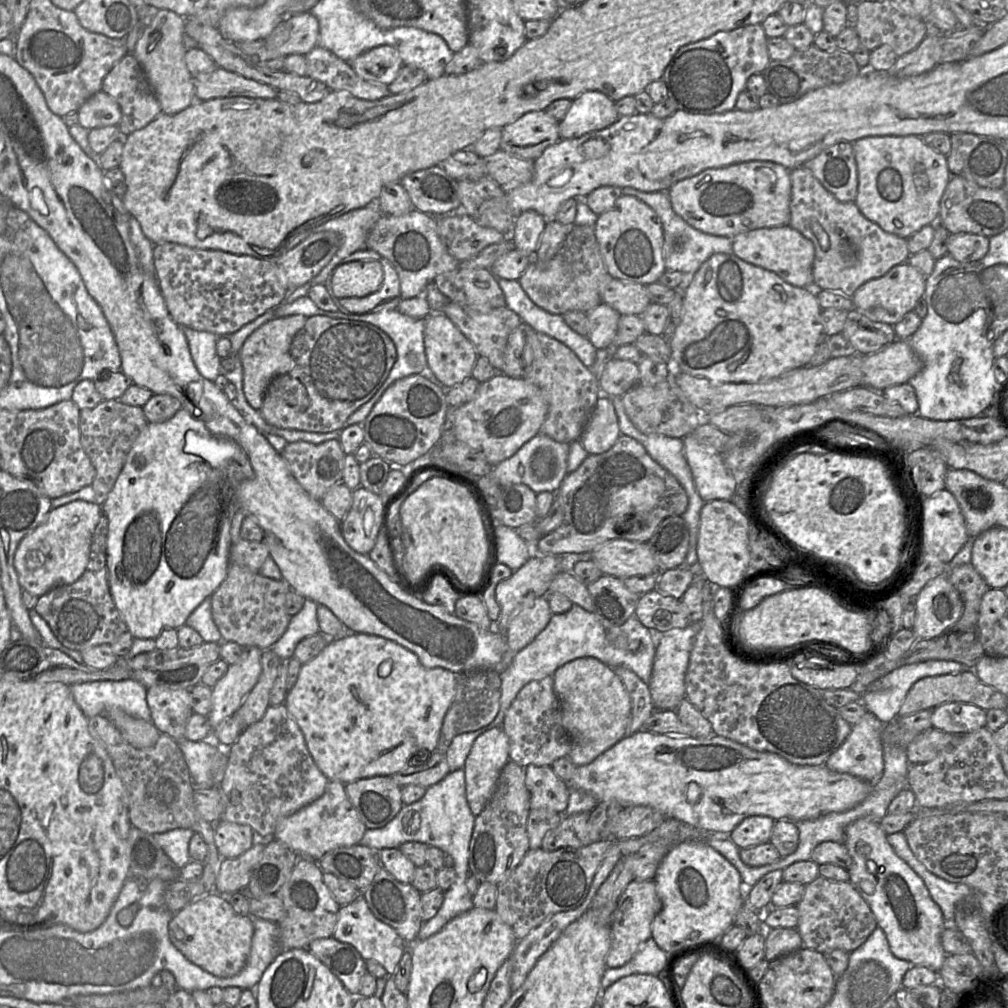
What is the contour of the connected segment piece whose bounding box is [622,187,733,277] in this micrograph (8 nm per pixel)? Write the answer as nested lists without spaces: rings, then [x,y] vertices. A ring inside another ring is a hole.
[[[624,187],[622,195],[631,195],[640,199],[660,218],[663,229],[663,258],[667,272],[678,271],[689,277],[695,274],[713,254],[733,254],[733,237],[707,234],[689,225],[673,210],[668,191],[643,192],[635,188]]]

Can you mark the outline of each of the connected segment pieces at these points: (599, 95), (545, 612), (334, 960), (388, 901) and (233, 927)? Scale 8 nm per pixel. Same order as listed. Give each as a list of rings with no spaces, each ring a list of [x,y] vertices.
[[[589,90],[572,100],[566,115],[559,122],[559,135],[561,139],[580,137],[586,133],[608,127],[619,117],[613,100],[602,92]]]
[[[547,597],[535,598],[522,607],[512,617],[505,632],[507,649],[516,653],[526,647],[547,626],[551,616]]]
[[[331,936],[315,939],[303,949],[325,964],[351,994],[359,993],[367,969],[365,960],[354,946]]]
[[[380,867],[372,882],[361,890],[366,903],[376,918],[391,926],[409,943],[417,938],[423,923],[421,892],[411,883],[402,883],[392,876],[385,868]]]
[[[213,891],[175,913],[168,932],[171,942],[190,962],[214,976],[227,978],[245,967],[254,927],[252,917],[237,914],[226,896]]]

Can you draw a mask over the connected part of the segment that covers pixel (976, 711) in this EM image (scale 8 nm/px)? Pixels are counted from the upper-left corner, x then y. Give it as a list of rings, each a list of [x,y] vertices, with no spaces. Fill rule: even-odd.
[[[944,703],[932,709],[931,725],[947,733],[970,733],[985,727],[986,710],[968,703]]]

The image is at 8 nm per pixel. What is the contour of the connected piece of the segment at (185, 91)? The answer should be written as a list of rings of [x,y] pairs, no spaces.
[[[167,9],[153,12],[143,34],[131,53],[135,56],[160,104],[161,113],[176,114],[190,106],[195,100],[194,78],[186,62],[183,45],[186,18]]]

